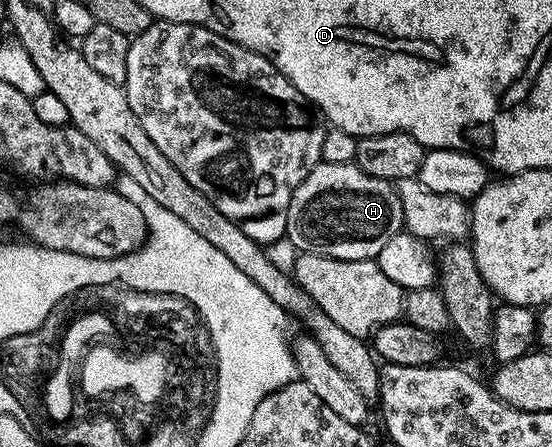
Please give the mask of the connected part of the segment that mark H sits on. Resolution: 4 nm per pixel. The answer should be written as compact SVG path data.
M320 161L313 171L293 191L293 199L286 211L286 240L292 241L299 253L324 253L326 257L349 259L350 261L369 261L378 258L381 247L393 239L403 229L403 212L401 199L397 199L397 191L392 182L385 179L373 179L373 175L365 175L359 166L352 163L325 163Z

